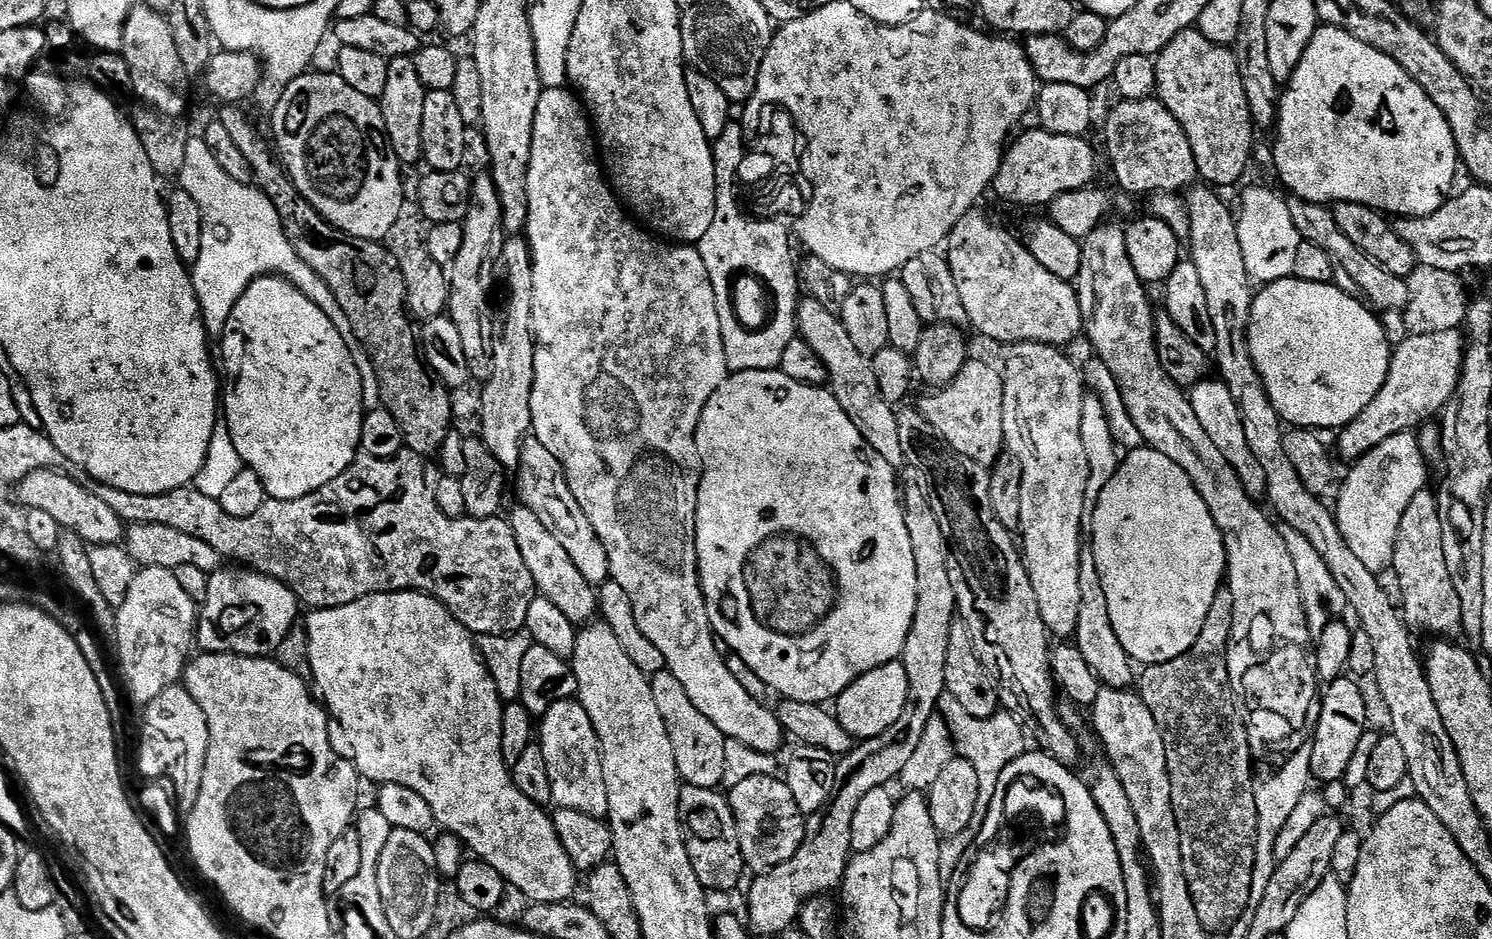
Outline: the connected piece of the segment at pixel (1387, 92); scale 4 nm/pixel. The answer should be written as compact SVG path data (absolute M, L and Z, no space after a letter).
M1339 26L1328 27L1332 28L1317 27L1312 39L1312 47L1310 49L1310 64L1312 60L1312 104L1285 103L1278 113L1280 141L1276 144L1276 168L1280 171L1281 178L1288 180L1292 176L1292 181L1288 184L1289 190L1299 199L1308 200L1311 204L1327 205L1329 202L1335 202L1336 204L1364 204L1366 207L1374 208L1377 212L1387 214L1392 218L1411 218L1434 214L1449 199L1450 193L1448 191L1451 190L1452 183L1456 180L1458 153L1456 139L1450 130L1450 122L1446 122L1442 110L1438 110L1438 106L1434 106L1434 102L1426 94L1426 90L1422 90L1422 86L1418 86L1418 82L1414 82L1414 78L1410 78L1410 74L1406 74L1406 70L1402 66L1398 66L1398 62L1394 62L1394 58L1382 54L1382 50L1378 50L1358 38L1354 38L1354 34L1350 34L1345 28Z

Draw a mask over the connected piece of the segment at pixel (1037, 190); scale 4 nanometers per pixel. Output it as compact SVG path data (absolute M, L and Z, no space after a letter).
M1045 130L1037 131L1021 131L1015 137L1016 145L1014 140L1005 151L1004 163L1000 166L994 185L994 192L1002 199L1009 200L1012 204L1025 204L1028 208L1035 204L1051 205L1052 201L1067 192L1089 187L1096 176L1096 152L1087 144L1087 139Z

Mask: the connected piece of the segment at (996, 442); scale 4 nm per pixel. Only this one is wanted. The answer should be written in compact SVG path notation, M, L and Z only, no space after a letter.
M973 359L968 367L928 404L927 423L936 429L943 443L957 452L957 457L992 466L1004 448L1004 380L996 368Z

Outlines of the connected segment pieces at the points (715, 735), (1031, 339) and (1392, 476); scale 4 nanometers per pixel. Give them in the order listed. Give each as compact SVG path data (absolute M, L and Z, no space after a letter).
M657 675L652 680L652 689L662 710L662 718L672 734L672 741L676 747L676 764L680 767L681 777L693 788L719 789L724 775L728 772L729 745L724 733L702 714L702 710L698 710L698 706L694 706L690 694L686 694L682 682L678 682L675 676Z
M973 210L966 213L958 222L958 226L952 231L950 237L950 245L952 249L948 252L946 263L952 269L952 273L956 276L956 282L960 286L960 297L964 300L964 305L968 311L968 320L973 323L984 336L989 336L992 340L997 340L1000 344L1017 344L1023 346L1025 344L1051 344L1053 346L1065 346L1064 344L1072 344L1080 336L1080 331L1086 328L1086 308L1080 305L1080 300L1076 297L1076 292L1072 289L1073 285L1067 280L1058 278L1054 274L1050 274L1050 270L1046 270L1046 266L1042 266L1042 262L1038 262L1038 258L1034 258L1034 254L1030 254L1030 250L1025 248L1023 243L1012 232L1007 232L1000 224L995 224L986 213L981 210Z
M1410 431L1394 434L1353 468L1356 469L1347 473L1334 515L1348 548L1354 550L1356 557L1372 572L1380 574L1383 568L1393 567L1400 523L1414 496L1429 487L1430 465L1420 449L1419 435Z

